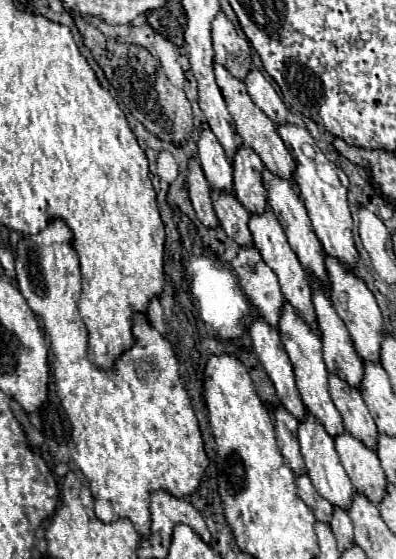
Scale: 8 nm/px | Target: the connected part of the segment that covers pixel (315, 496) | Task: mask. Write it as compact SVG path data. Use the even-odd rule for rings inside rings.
M307 475L297 477L297 487L299 487L299 497L305 501L305 505L313 511L315 519L321 523L329 523L333 517L333 505L329 501L325 501L311 485Z

